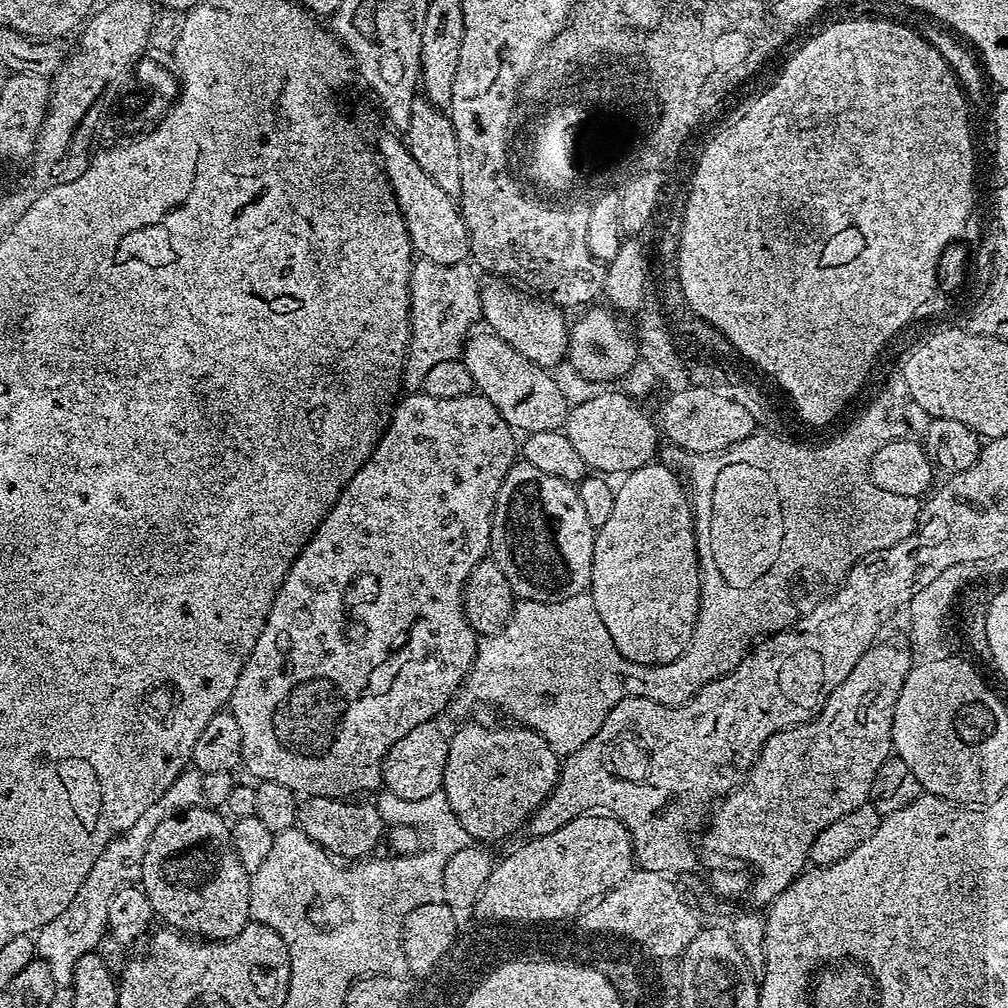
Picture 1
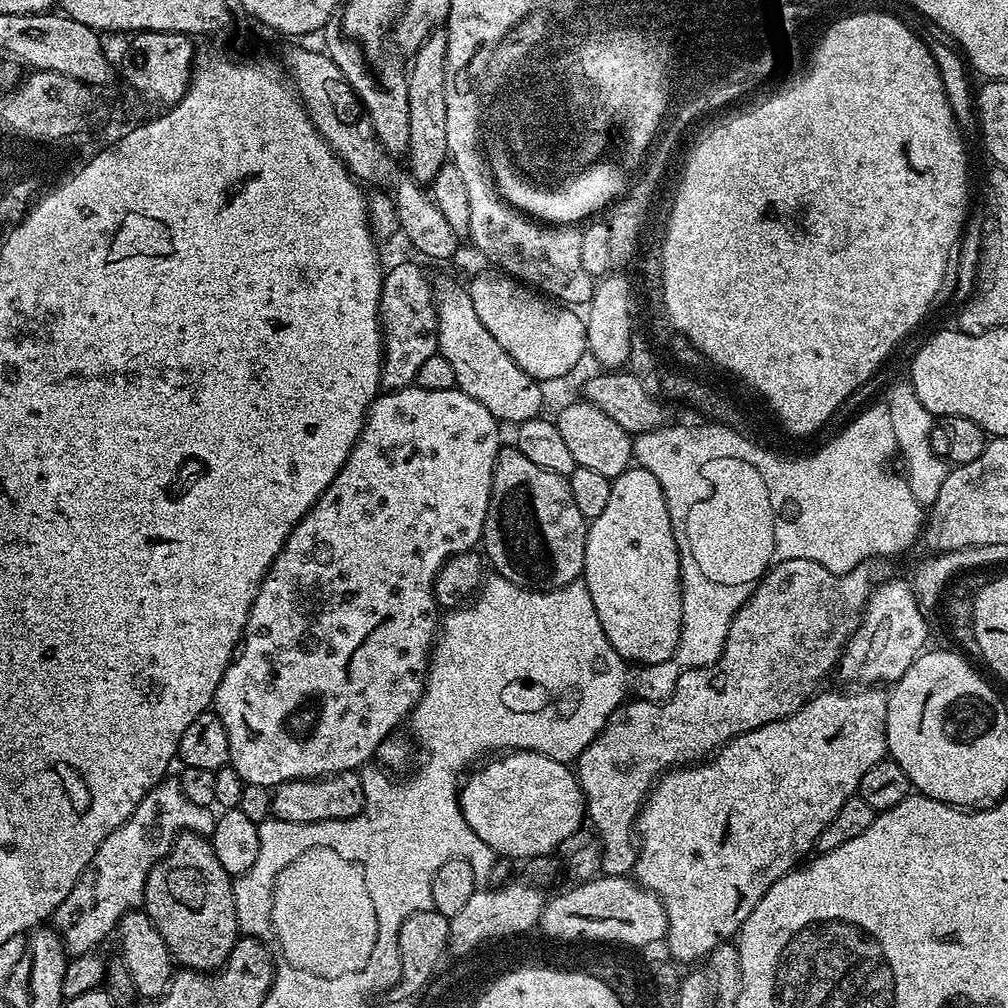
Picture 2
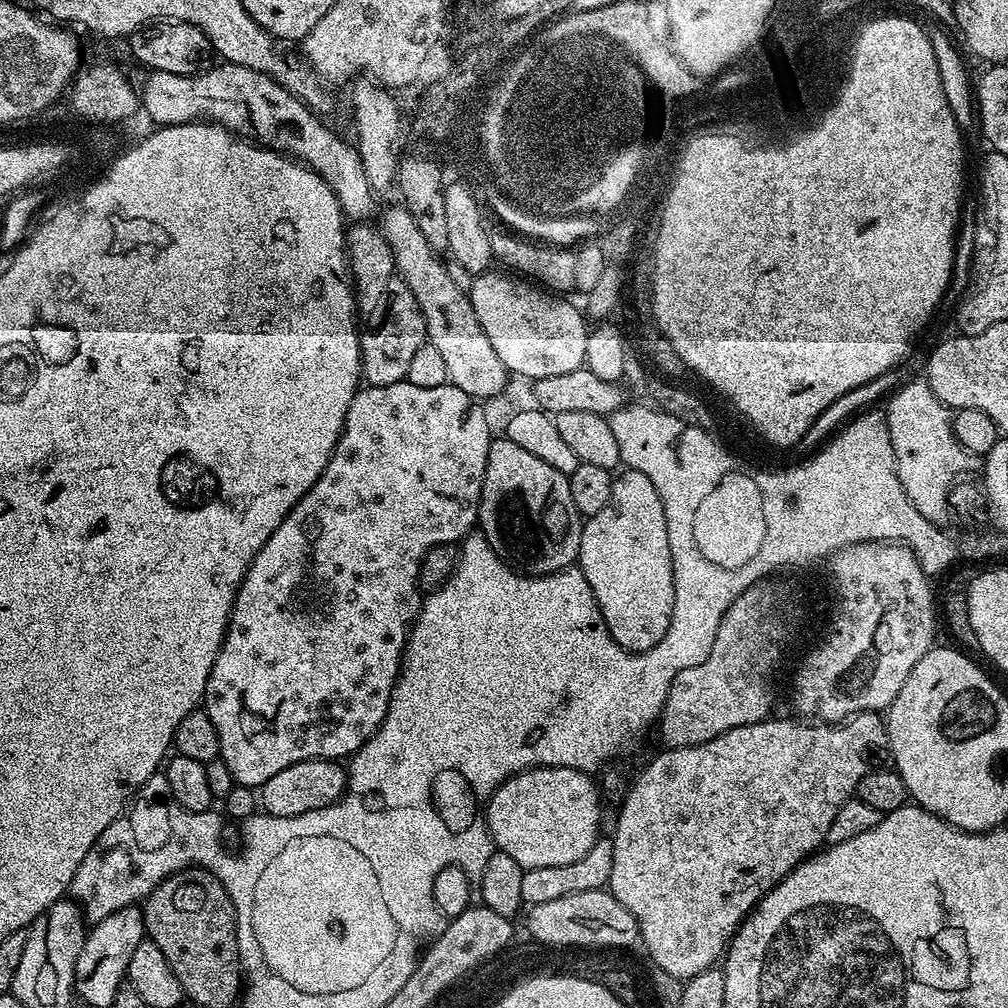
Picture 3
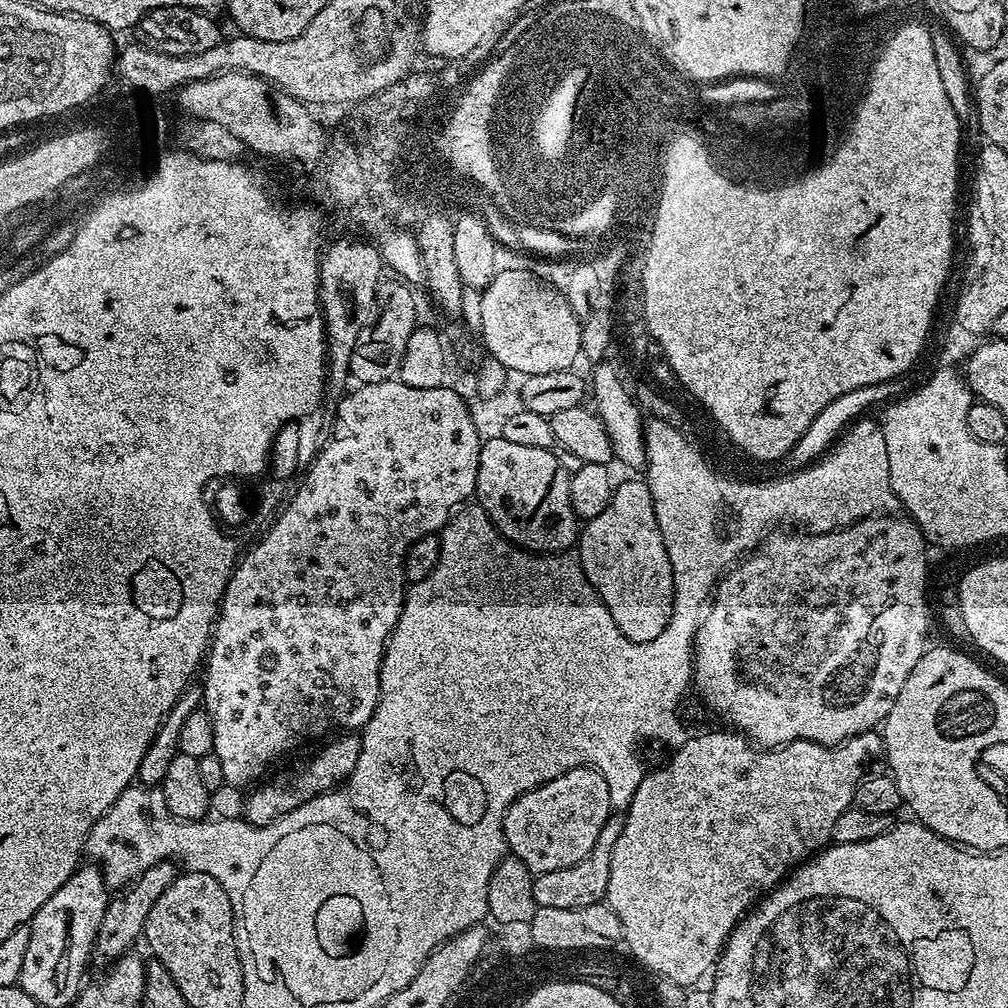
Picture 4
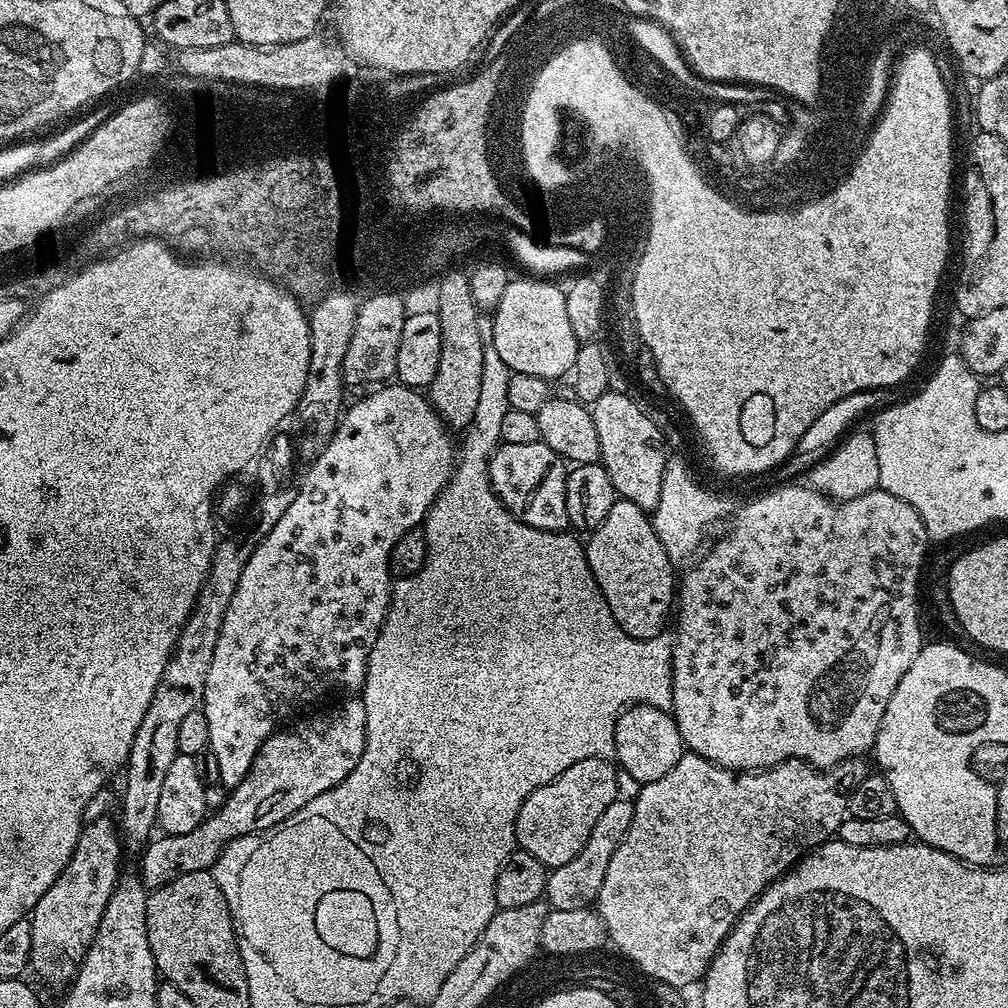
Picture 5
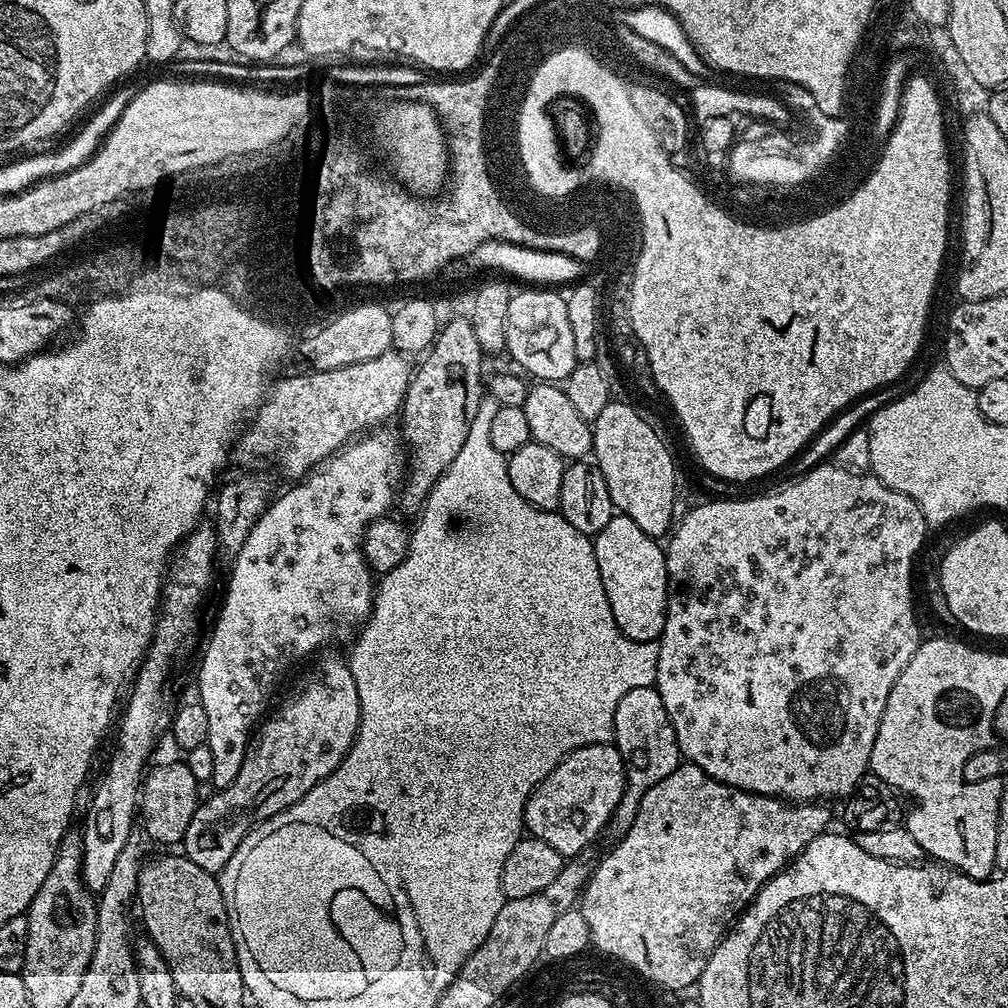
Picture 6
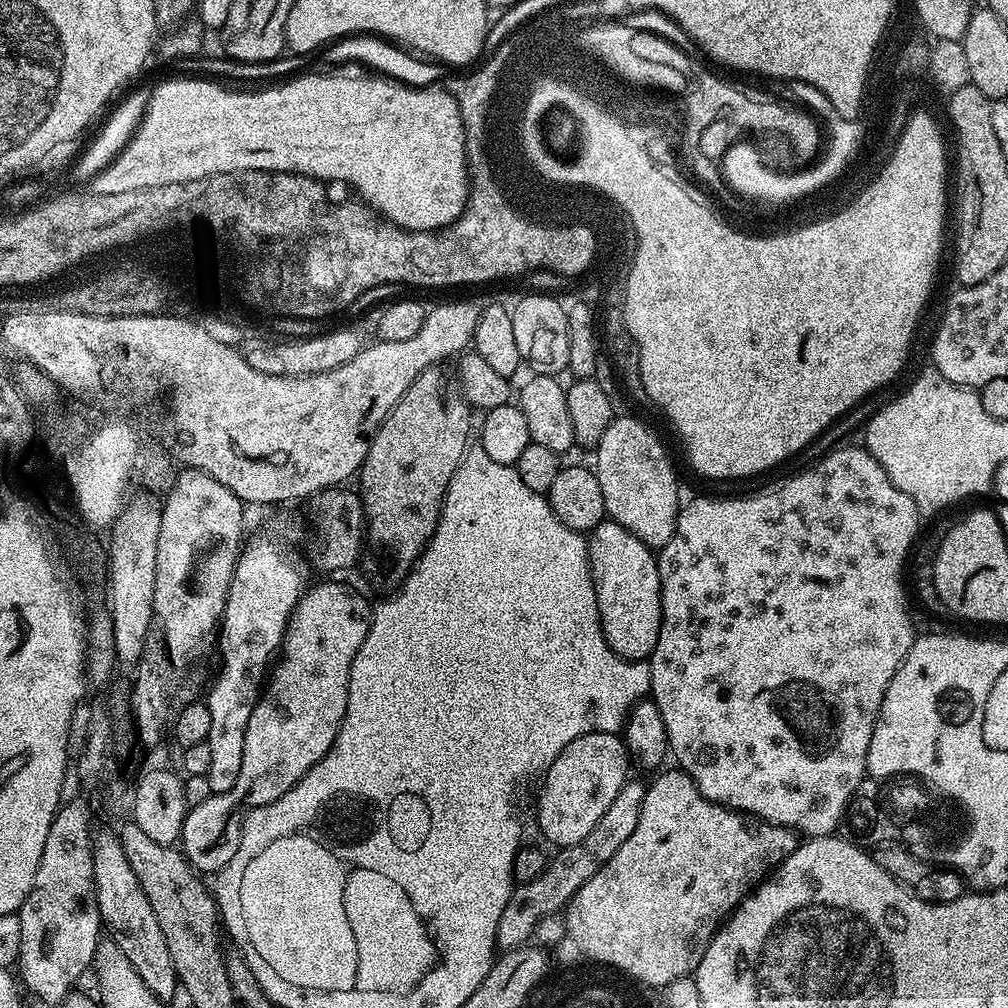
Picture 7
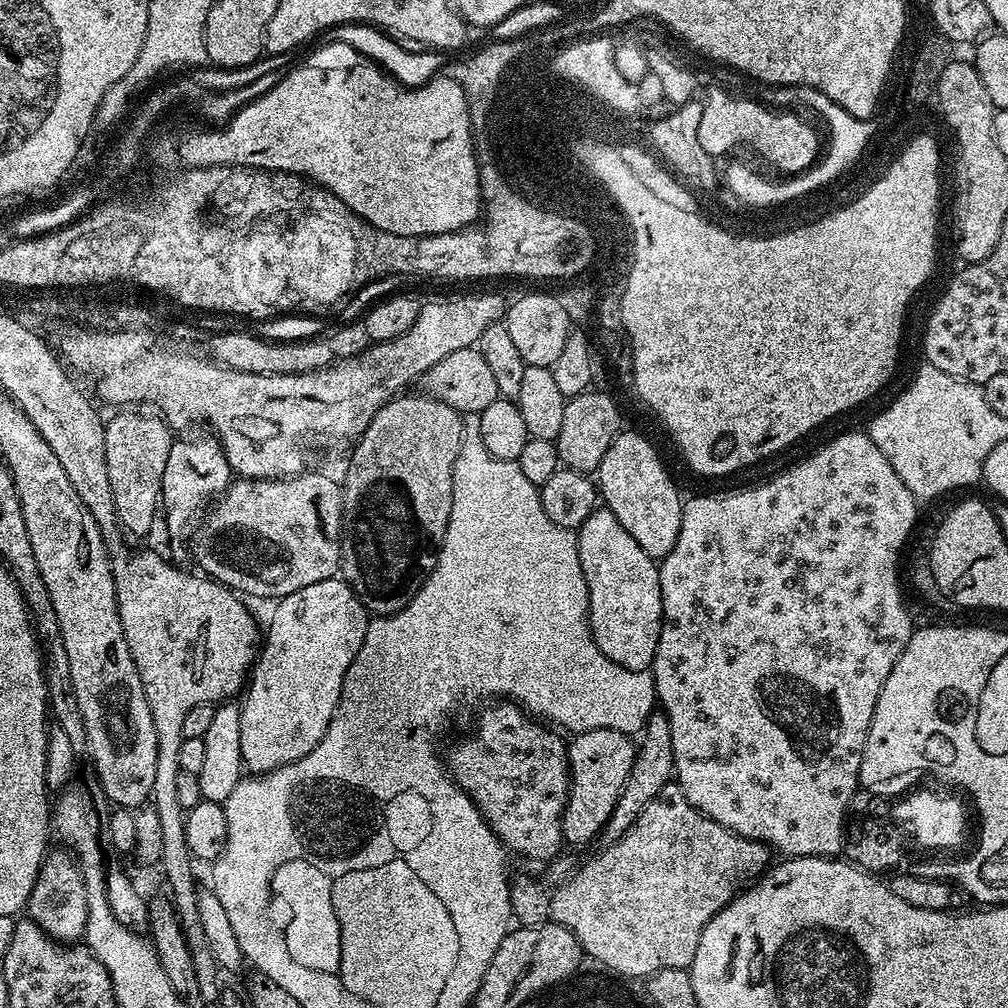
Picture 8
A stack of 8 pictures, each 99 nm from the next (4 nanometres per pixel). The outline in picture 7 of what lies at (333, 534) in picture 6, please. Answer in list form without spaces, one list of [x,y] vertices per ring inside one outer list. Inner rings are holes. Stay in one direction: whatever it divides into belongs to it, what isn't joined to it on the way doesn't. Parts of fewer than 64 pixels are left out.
[[[294,517],[276,520],[272,528],[266,529],[265,532],[256,532],[253,536],[251,533],[243,545],[240,557],[236,559],[236,569],[230,582],[224,614],[218,625],[220,665],[216,668],[216,681],[206,697],[210,710],[210,770],[207,776],[213,793],[229,792],[234,782],[238,782],[238,770],[242,767],[242,738],[246,738],[246,722],[250,722],[250,714],[260,701],[274,654],[279,653],[284,642],[284,631],[288,629],[292,611],[296,609],[296,603],[309,587],[308,568],[300,561],[299,554],[292,549],[292,544],[298,543],[303,536],[304,528]]]

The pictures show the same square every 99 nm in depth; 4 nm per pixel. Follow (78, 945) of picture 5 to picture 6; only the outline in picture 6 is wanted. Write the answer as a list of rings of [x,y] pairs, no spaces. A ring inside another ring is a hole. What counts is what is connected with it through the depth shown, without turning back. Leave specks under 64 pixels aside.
[[[197,526],[178,545],[169,563],[162,593],[162,611],[156,617],[156,633],[152,635],[152,645],[130,686],[130,693],[118,720],[116,745],[112,748],[108,769],[96,784],[96,793],[84,816],[84,829],[80,828],[78,832],[81,838],[81,878],[93,894],[98,894],[106,886],[118,853],[122,851],[122,846],[126,846],[126,838],[130,838],[137,823],[140,786],[150,764],[148,759],[151,758],[160,735],[163,732],[165,735],[170,728],[170,712],[169,709],[164,709],[168,704],[164,697],[168,692],[168,679],[171,678],[176,663],[196,644],[196,631],[200,628],[200,607],[212,588],[212,579],[216,576],[216,552],[218,553],[215,531],[211,527],[204,527]]]

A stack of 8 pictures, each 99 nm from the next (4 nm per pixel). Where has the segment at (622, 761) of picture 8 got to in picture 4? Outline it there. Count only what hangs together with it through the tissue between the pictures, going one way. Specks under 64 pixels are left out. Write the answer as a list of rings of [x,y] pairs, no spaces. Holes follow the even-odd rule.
[[[575,768],[534,790],[522,793],[508,807],[504,815],[504,837],[508,843],[508,852],[524,862],[533,874],[566,870],[582,862],[582,858],[593,849],[602,826],[613,812],[606,778],[602,778],[602,774],[593,768]]]

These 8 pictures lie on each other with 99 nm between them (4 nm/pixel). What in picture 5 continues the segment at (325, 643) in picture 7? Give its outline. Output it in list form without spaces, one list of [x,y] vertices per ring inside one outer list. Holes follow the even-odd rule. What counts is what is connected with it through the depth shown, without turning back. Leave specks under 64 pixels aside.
[[[348,698],[337,712],[324,712],[293,728],[283,728],[262,742],[246,778],[227,793],[220,809],[205,816],[190,834],[160,834],[148,841],[139,857],[138,869],[145,888],[161,888],[182,874],[209,871],[231,840],[272,828],[302,810],[318,794],[326,794],[326,790],[338,786],[358,766],[362,750],[366,750],[366,706],[360,698]]]

